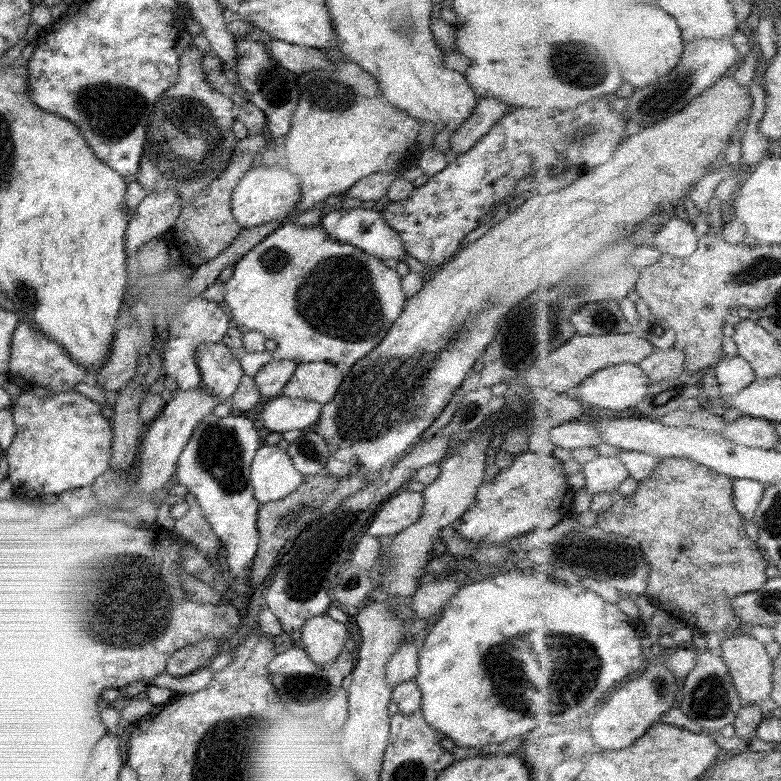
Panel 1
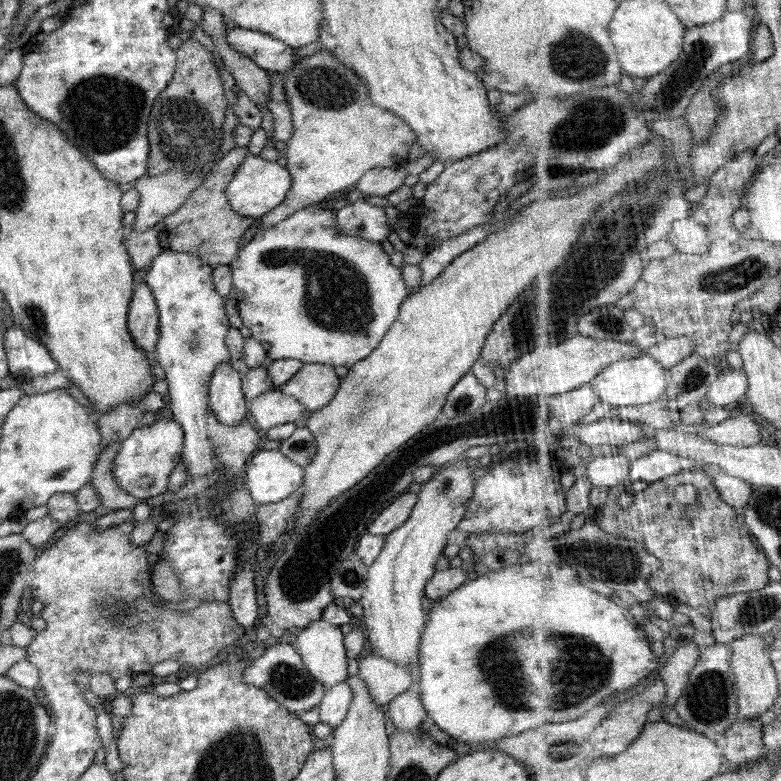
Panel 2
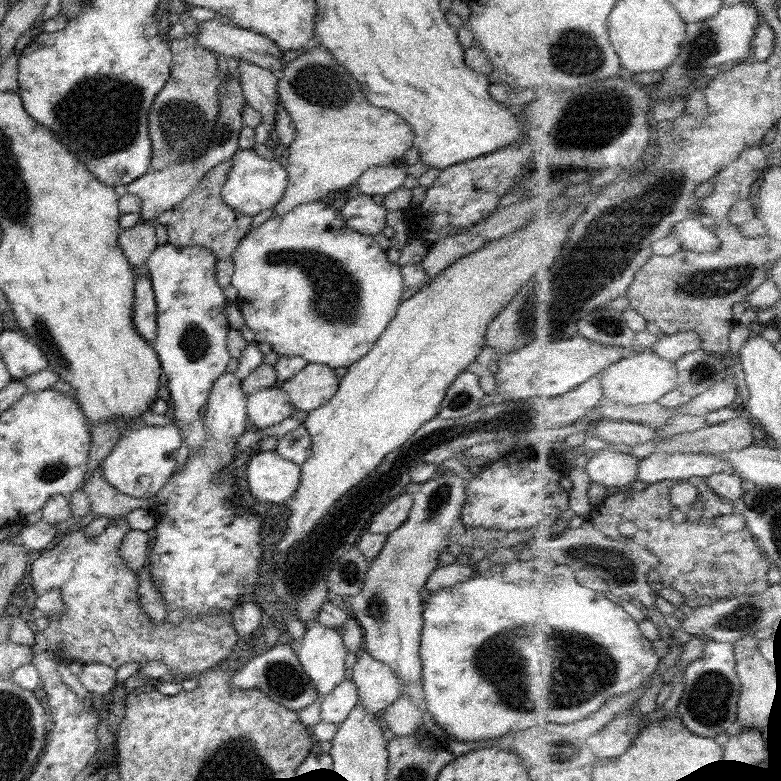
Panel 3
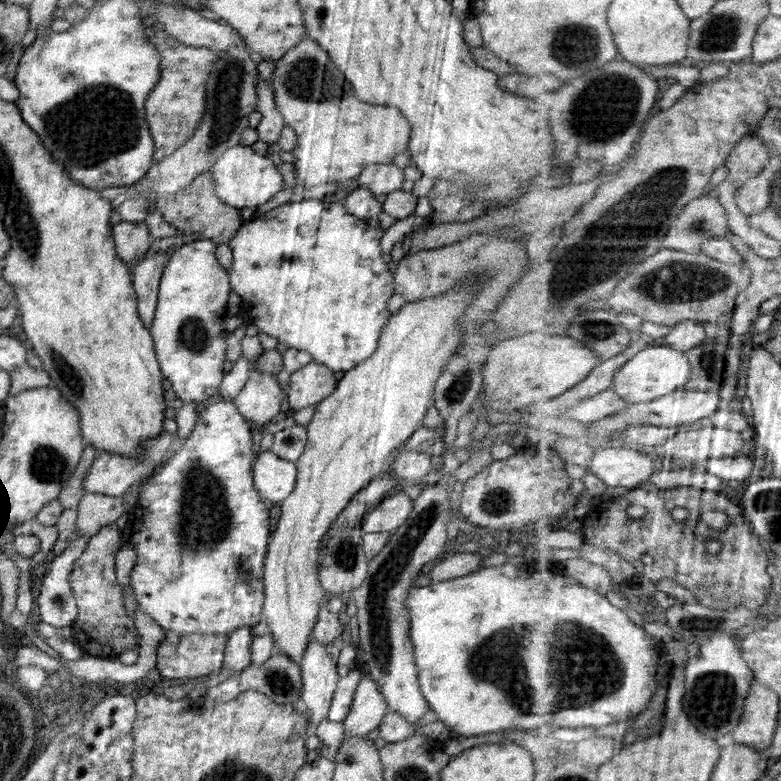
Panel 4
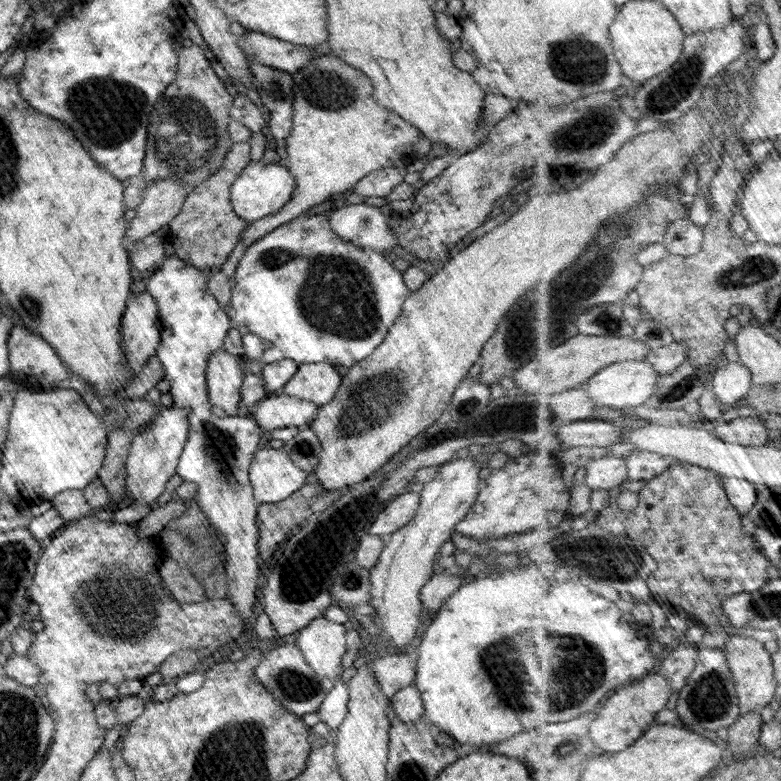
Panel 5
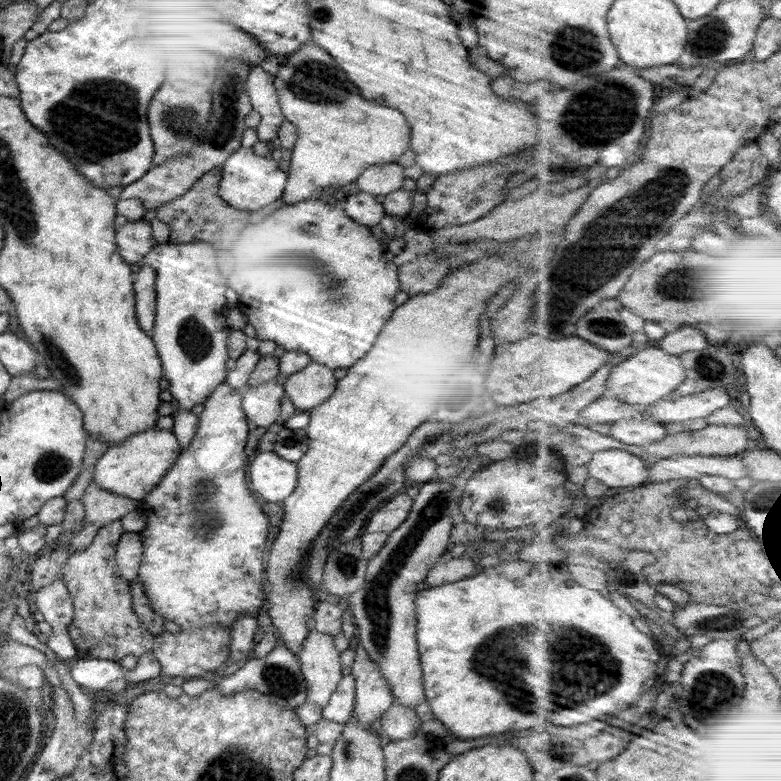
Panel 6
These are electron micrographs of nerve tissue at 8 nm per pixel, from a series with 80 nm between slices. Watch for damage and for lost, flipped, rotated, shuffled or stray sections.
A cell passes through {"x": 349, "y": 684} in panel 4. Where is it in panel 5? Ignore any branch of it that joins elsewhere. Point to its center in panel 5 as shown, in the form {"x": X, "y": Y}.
{"x": 332, "y": 711}

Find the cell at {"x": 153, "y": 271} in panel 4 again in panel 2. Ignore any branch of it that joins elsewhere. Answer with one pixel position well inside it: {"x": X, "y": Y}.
{"x": 142, "y": 312}

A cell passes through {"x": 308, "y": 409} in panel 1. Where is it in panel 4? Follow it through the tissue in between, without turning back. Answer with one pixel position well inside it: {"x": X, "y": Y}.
{"x": 258, "y": 401}

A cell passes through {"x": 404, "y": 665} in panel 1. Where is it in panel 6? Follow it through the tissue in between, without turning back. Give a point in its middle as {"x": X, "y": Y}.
{"x": 373, "y": 696}

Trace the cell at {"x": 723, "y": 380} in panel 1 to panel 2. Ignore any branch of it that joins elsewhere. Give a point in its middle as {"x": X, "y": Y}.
{"x": 732, "y": 386}

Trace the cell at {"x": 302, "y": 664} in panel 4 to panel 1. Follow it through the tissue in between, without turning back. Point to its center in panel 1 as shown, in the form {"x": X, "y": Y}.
{"x": 322, "y": 637}

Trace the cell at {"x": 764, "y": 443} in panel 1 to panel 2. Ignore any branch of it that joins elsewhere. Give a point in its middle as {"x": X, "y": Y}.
{"x": 742, "y": 431}

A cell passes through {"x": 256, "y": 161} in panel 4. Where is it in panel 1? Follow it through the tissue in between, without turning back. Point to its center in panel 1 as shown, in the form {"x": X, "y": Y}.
{"x": 266, "y": 193}

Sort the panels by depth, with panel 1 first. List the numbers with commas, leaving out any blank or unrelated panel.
1, 5, 2, 3, 6, 4

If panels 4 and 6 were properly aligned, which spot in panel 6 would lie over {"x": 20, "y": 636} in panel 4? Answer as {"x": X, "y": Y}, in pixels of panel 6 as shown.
{"x": 20, "y": 636}

